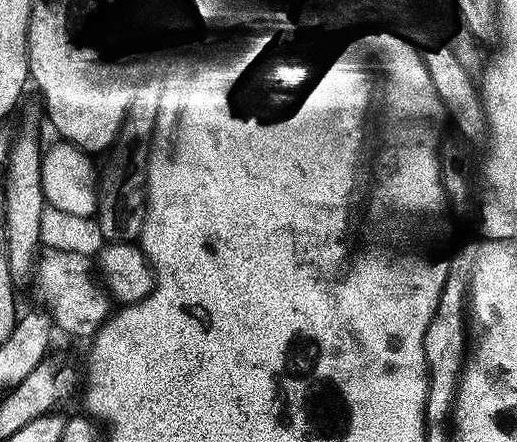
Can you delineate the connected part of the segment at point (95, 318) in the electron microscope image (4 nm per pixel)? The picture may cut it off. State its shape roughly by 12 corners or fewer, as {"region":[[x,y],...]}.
{"region":[[47,249],[33,286],[53,325],[93,339],[111,295],[84,255]]}

